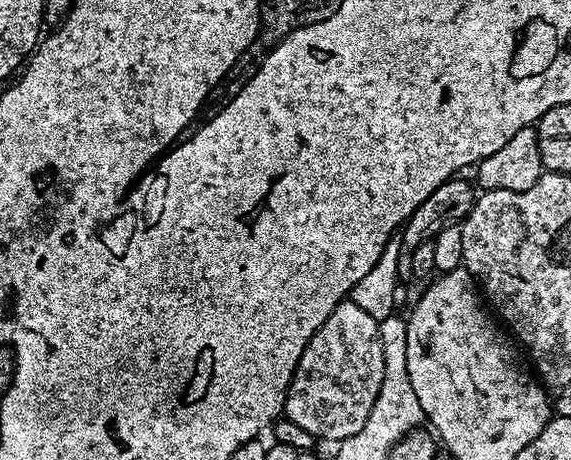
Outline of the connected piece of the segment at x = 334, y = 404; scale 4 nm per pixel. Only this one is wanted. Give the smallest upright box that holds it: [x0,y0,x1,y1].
[282,298,385,441]

